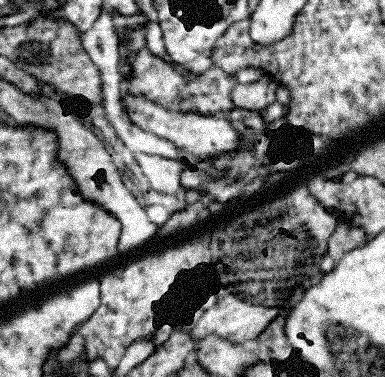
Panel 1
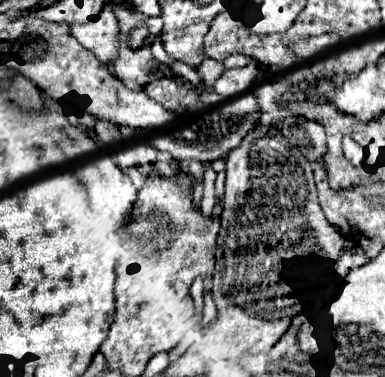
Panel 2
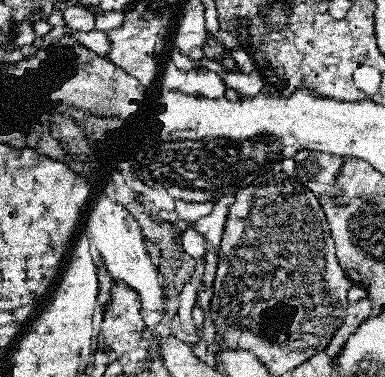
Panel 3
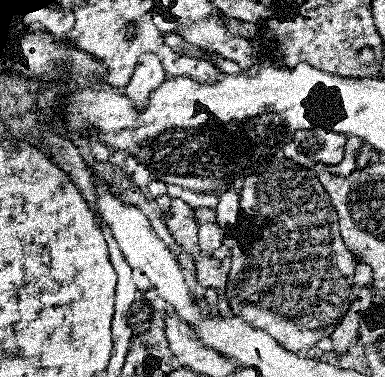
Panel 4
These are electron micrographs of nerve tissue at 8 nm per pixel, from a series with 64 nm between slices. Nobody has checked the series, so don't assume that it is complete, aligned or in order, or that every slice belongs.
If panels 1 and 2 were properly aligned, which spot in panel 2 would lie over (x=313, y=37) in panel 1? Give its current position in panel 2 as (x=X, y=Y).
(x=310, y=34)

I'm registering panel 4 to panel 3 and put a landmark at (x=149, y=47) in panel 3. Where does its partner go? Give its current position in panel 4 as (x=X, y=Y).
(x=116, y=25)

